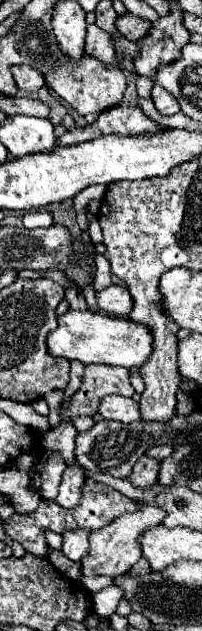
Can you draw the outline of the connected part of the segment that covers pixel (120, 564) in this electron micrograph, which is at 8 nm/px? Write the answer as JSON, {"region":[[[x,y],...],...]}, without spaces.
{"region":[[[136,502],[138,510],[136,512],[126,512],[124,516],[118,516],[112,520],[112,524],[100,528],[100,532],[90,534],[90,554],[82,560],[82,572],[84,576],[98,576],[106,574],[116,578],[118,574],[126,572],[130,566],[134,566],[142,554],[140,554],[140,532],[146,532],[148,528],[154,528],[156,524],[162,524],[166,512],[158,506],[150,506],[148,502]]]}

